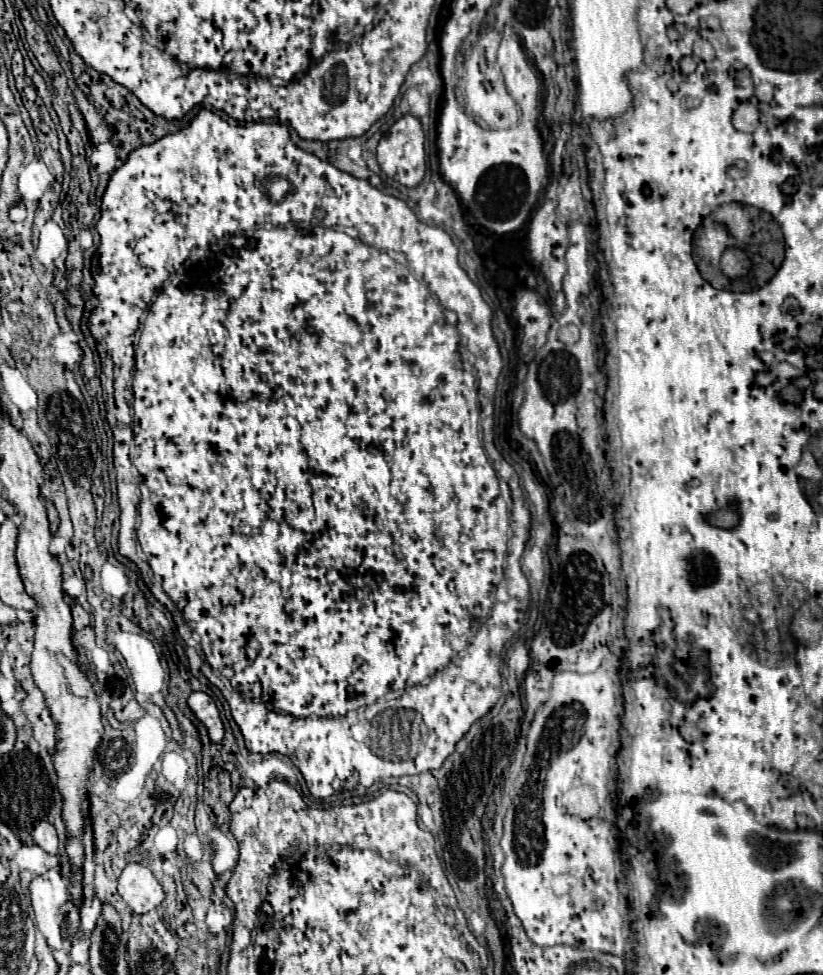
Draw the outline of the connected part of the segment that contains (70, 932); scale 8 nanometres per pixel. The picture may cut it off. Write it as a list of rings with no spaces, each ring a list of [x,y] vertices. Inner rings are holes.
[[[49,870],[47,874],[43,876],[37,876],[33,882],[31,882],[31,904],[33,904],[33,910],[35,910],[35,920],[37,920],[37,926],[41,930],[41,934],[45,936],[47,944],[51,948],[57,948],[57,950],[69,950],[73,940],[77,938],[79,930],[81,930],[81,916],[79,916],[79,906],[77,902],[73,900],[73,896],[69,894],[69,882],[63,880],[63,876],[57,872],[57,870]],[[67,902],[73,902],[75,904],[75,910],[73,910],[73,920],[65,920],[63,916],[63,904]],[[65,924],[65,928],[61,928]]]

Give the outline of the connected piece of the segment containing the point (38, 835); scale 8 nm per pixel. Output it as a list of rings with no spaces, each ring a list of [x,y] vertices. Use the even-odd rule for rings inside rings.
[[[39,822],[35,826],[35,830],[31,832],[33,840],[37,846],[41,846],[45,852],[49,854],[59,854],[59,838],[57,838],[57,830],[53,824],[49,822]]]

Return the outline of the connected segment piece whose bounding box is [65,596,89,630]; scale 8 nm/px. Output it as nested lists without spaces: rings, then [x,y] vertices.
[[[65,596],[65,602],[71,606],[71,614],[73,614],[73,628],[81,630],[85,626],[89,626],[89,612],[85,612],[71,596]]]

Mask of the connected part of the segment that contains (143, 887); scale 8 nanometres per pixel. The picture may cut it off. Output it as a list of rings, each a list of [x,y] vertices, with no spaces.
[[[135,862],[123,868],[123,874],[119,876],[119,894],[137,914],[151,912],[165,898],[161,884],[151,874],[151,870]]]

